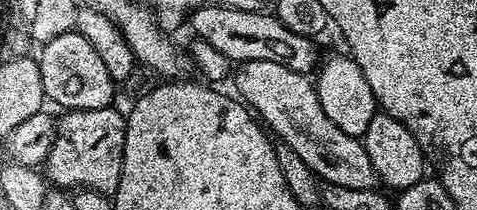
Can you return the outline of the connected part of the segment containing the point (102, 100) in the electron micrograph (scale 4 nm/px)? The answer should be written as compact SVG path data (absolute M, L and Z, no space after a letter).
M76 29L43 42L40 49L42 52L37 52L36 58L40 81L49 102L56 103L64 111L91 111L106 108L115 102L116 84L113 77L109 76L96 49Z

